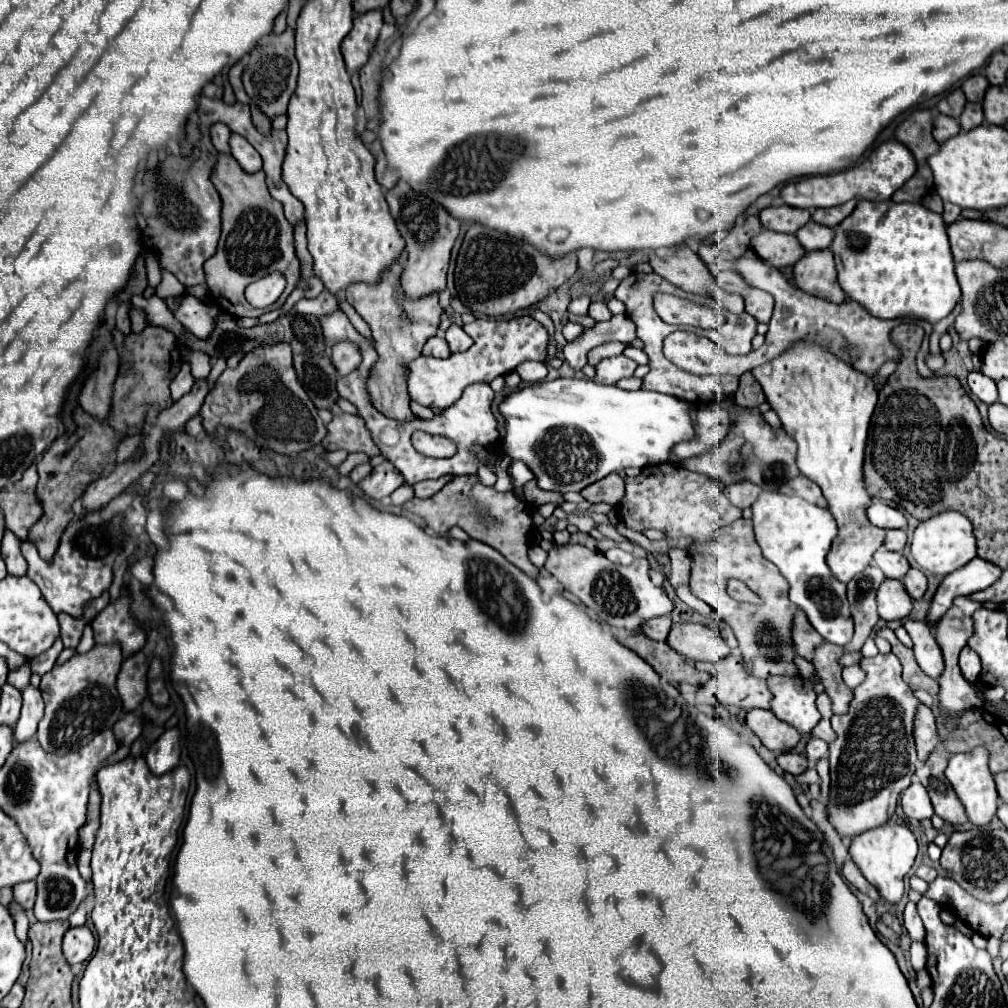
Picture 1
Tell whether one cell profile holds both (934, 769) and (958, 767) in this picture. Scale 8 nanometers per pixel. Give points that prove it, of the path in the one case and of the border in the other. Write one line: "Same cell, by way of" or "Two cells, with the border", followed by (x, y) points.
Two cells, with the border (948, 755), (949, 764), (947, 769), (945, 769), (945, 777), (953, 786), (960, 802), (963, 803), (963, 807), (965, 807), (968, 815), (969, 825)

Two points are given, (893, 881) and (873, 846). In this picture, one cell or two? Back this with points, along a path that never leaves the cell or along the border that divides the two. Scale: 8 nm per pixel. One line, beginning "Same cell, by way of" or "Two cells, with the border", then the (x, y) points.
Same cell, by way of (880, 864)

